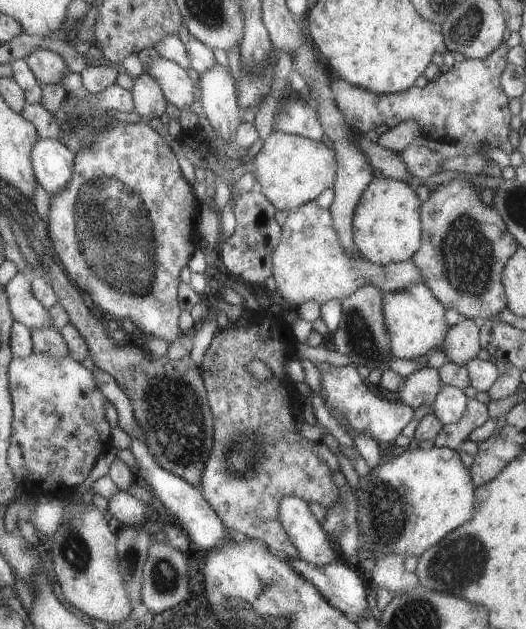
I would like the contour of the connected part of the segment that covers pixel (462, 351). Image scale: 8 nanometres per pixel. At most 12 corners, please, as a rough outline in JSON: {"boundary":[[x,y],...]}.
{"boundary":[[463,318],[450,326],[440,349],[449,362],[475,358],[482,347],[478,323]]}

